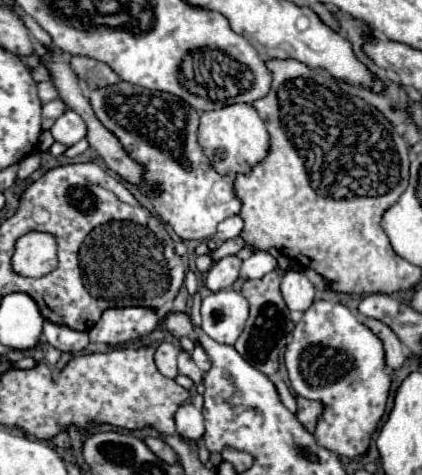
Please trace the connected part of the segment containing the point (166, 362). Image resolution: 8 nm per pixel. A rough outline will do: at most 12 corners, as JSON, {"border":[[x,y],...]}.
{"border":[[160,344],[156,366],[166,378],[176,378],[176,344]]}

